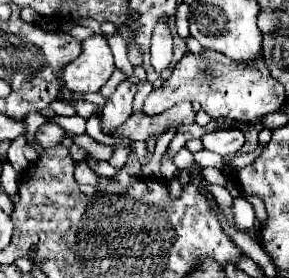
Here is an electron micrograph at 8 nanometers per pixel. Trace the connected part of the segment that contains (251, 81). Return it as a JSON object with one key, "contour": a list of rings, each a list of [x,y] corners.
{"contour":[[[203,49],[201,53],[185,53],[183,59],[175,65],[173,75],[155,91],[151,91],[143,103],[147,115],[163,113],[181,101],[199,101],[203,111],[211,119],[231,119],[231,121],[253,121],[257,117],[269,115],[273,107],[273,77],[269,75],[265,61],[259,63],[235,63],[219,51]]]}

